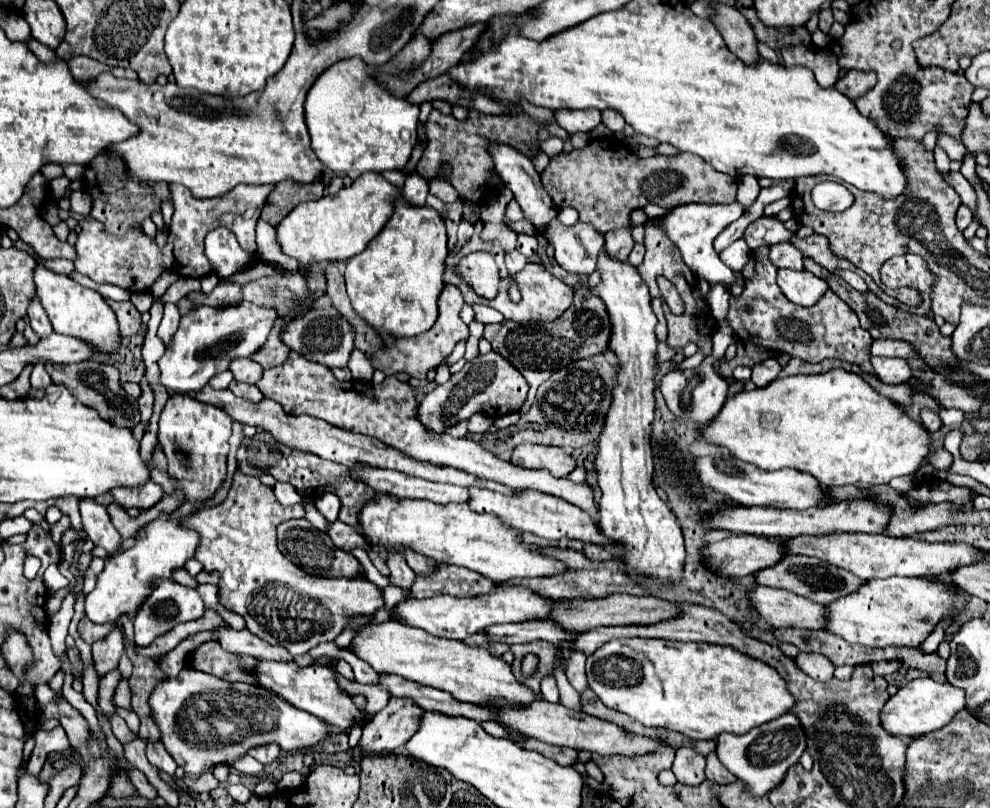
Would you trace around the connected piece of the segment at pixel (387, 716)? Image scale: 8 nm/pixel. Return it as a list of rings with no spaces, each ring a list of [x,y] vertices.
[[[391,698],[389,704],[363,726],[359,750],[363,754],[387,754],[401,748],[415,732],[419,714],[423,714],[423,710],[409,698]]]

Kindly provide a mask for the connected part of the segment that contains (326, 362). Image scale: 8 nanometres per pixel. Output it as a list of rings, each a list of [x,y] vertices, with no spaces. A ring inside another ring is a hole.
[[[315,308],[311,312],[307,312],[303,318],[293,320],[283,334],[283,342],[291,350],[295,350],[295,352],[307,356],[309,360],[319,362],[327,368],[335,368],[335,366],[345,368],[347,366],[349,356],[353,352],[353,338],[355,338],[355,334],[353,334],[349,322],[335,308],[325,308],[325,310]]]

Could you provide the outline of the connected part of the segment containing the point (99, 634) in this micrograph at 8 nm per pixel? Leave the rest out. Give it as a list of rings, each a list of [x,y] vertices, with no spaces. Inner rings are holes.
[[[83,618],[83,620],[79,622],[77,630],[79,630],[79,636],[81,636],[81,640],[85,640],[87,644],[93,644],[95,640],[99,640],[99,638],[105,638],[105,636],[111,632],[111,628],[113,628],[113,626],[115,626],[115,624],[99,626],[99,624],[93,624],[89,618]]]

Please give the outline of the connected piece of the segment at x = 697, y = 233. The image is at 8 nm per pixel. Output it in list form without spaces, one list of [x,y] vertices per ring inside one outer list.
[[[733,202],[733,204],[681,204],[681,206],[675,206],[673,210],[669,210],[661,218],[651,218],[651,222],[657,224],[675,246],[679,246],[683,262],[691,268],[691,272],[697,278],[703,278],[713,286],[719,282],[733,284],[733,280],[735,280],[733,272],[721,262],[719,254],[715,252],[713,240],[733,220],[741,218],[741,214],[743,214],[743,206],[739,206],[737,202]]]

